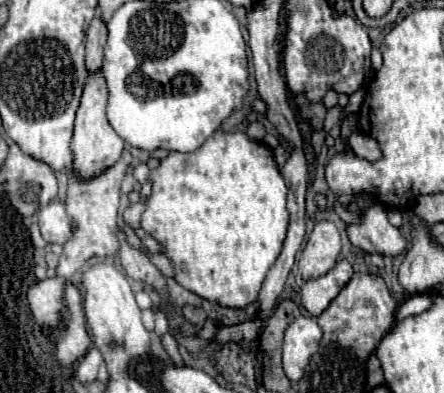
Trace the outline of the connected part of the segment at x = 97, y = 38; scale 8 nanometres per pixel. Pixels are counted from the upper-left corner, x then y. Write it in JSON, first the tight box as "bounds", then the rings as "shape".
{"bounds":[85,17,107,73],"shape":[[[97,17],[91,21],[89,31],[87,31],[87,55],[85,55],[85,65],[89,73],[97,73],[101,69],[101,59],[103,59],[103,45],[107,41],[107,27],[101,23]]]}

